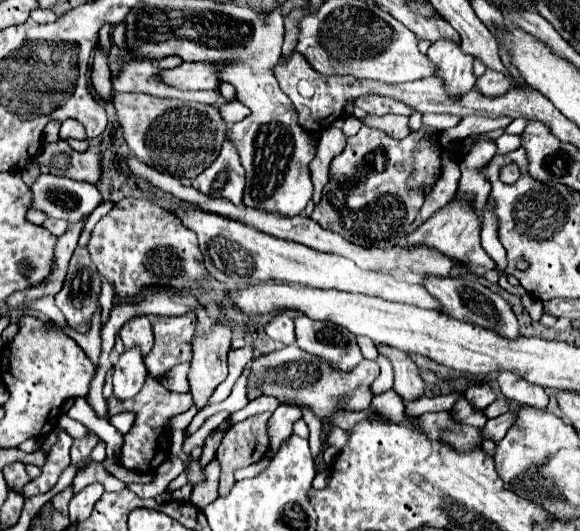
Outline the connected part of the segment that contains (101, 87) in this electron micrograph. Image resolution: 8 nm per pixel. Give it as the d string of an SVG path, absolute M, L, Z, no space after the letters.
M96 46L94 50L94 62L92 62L92 84L100 96L108 96L112 92L112 82L110 82L110 70L106 62L106 54Z

